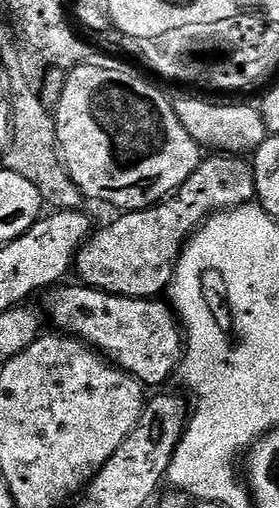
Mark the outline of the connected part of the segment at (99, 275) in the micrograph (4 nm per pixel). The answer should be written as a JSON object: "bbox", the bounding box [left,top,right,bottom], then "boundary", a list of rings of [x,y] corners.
{"bbox":[73,154,255,300],"boundary":[[[211,154],[208,157],[208,160],[207,157],[200,159],[195,173],[170,196],[152,208],[116,215],[116,220],[108,228],[103,228],[100,232],[98,229],[84,240],[75,256],[73,268],[76,273],[79,271],[79,276],[83,279],[80,281],[86,287],[114,296],[132,296],[138,300],[162,297],[175,278],[175,263],[179,261],[184,244],[199,231],[203,221],[214,213],[239,208],[255,200],[255,169],[250,159],[236,158],[231,154]]]}

